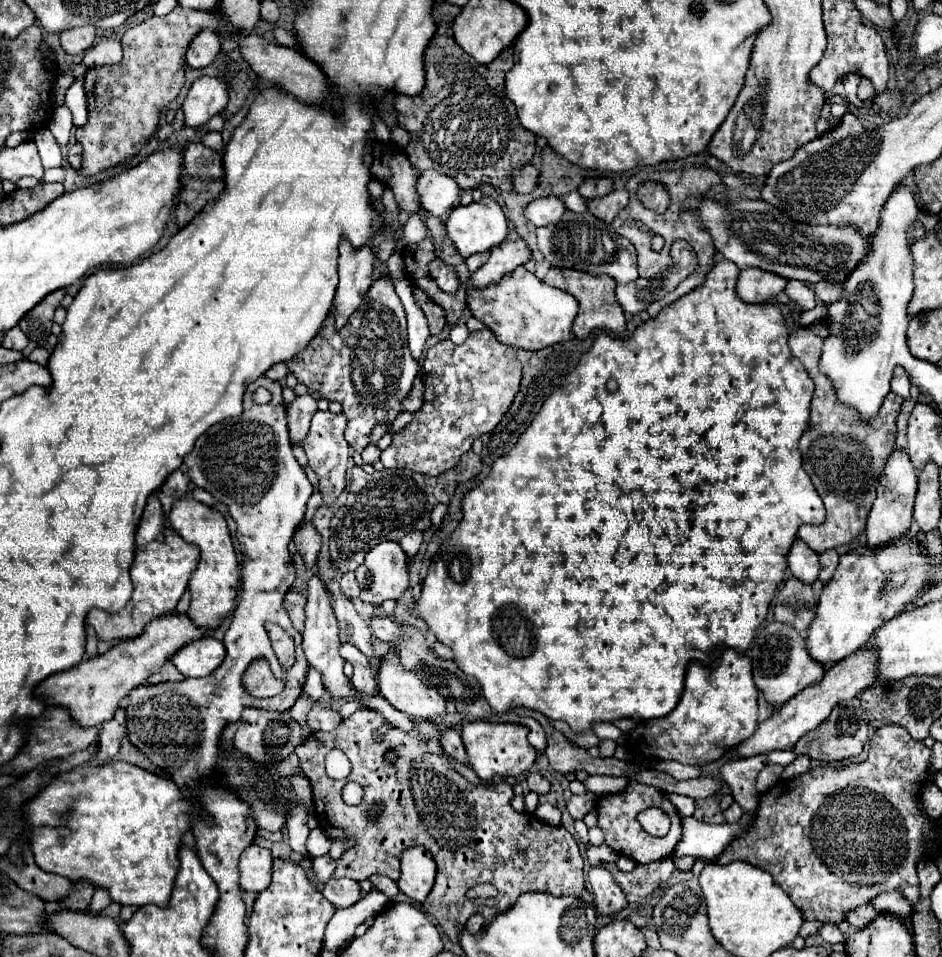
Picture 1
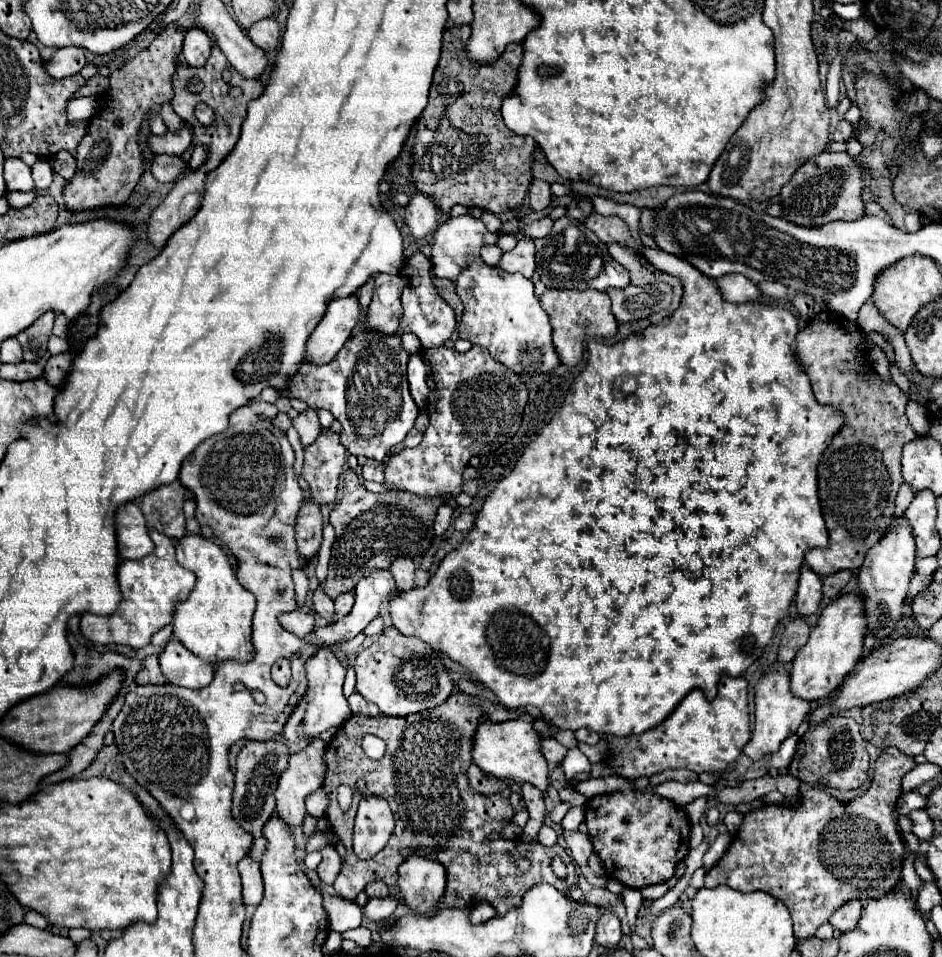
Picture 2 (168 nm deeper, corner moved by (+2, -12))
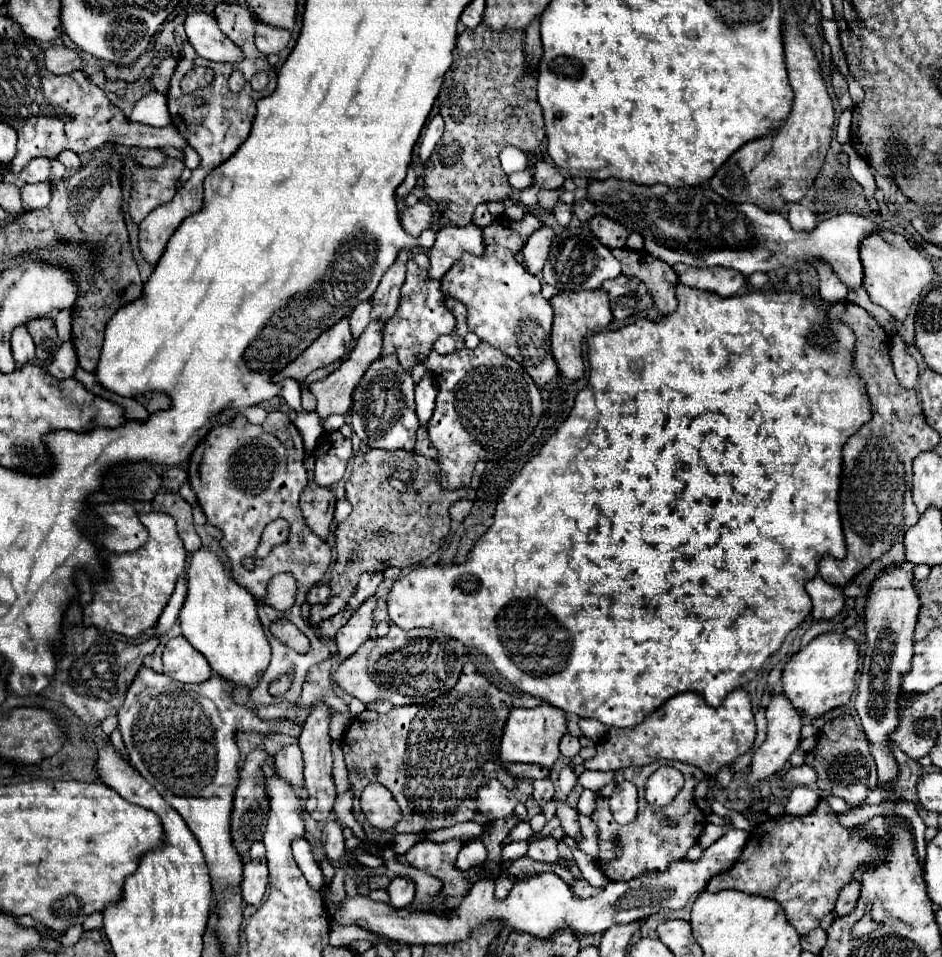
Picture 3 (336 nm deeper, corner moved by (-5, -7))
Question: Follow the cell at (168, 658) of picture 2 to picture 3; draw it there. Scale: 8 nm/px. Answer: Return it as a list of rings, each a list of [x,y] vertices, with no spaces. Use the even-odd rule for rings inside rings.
[[[182,635],[166,643],[162,661],[164,673],[182,683],[202,683],[212,677],[212,669],[204,655],[196,651]]]

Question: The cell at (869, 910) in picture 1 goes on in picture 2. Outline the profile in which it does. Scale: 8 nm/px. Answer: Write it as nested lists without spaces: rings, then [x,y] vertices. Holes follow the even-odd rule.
[[[849,900],[845,902],[841,908],[837,908],[829,922],[833,924],[833,928],[837,928],[839,932],[845,932],[845,930],[851,930],[857,926],[857,920],[861,918],[861,912],[863,912],[863,904],[861,900]]]

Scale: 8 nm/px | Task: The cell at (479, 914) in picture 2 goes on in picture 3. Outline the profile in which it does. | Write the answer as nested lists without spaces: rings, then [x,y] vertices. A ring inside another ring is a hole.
[[[502,873],[498,879],[496,879],[496,889],[494,889],[494,897],[496,899],[506,899],[508,897],[508,893],[510,893],[510,889],[512,889],[512,885],[514,885],[514,877],[512,875],[508,875],[508,873]]]

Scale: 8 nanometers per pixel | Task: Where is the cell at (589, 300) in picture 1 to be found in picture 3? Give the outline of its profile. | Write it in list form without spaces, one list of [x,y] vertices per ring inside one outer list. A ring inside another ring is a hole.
[[[602,289],[596,291],[578,291],[578,293],[556,293],[550,299],[554,307],[554,327],[552,327],[552,355],[558,363],[562,375],[570,379],[580,379],[584,375],[584,359],[582,359],[582,341],[586,335],[602,331],[612,321],[612,309],[608,293]]]

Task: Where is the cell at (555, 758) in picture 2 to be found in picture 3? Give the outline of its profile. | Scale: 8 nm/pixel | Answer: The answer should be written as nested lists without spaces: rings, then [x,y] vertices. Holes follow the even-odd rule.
[[[568,733],[562,737],[562,741],[560,741],[560,753],[562,753],[564,757],[574,757],[574,755],[578,755],[580,749],[582,749],[582,745],[578,743],[576,737],[572,737],[572,735],[568,735]]]

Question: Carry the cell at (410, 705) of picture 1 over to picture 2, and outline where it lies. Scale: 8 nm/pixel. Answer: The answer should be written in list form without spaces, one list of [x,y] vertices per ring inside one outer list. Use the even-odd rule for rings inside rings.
[[[385,628],[377,642],[361,650],[353,670],[357,674],[355,692],[367,702],[377,704],[387,716],[407,716],[433,708],[443,704],[453,690],[449,670],[443,666],[439,652],[415,636],[399,634],[395,628]]]

